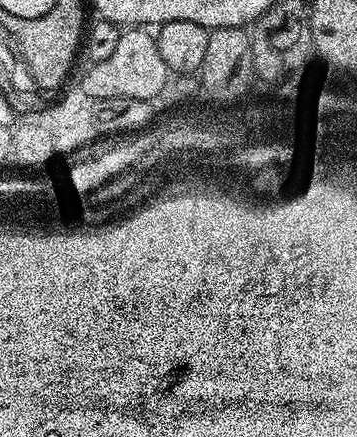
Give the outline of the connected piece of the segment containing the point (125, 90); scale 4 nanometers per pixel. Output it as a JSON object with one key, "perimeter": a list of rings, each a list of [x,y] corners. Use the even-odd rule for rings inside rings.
{"perimeter":[[[137,29],[141,31],[122,30],[119,42],[115,44],[115,49],[111,52],[111,57],[105,58],[103,61],[92,64],[82,79],[79,79],[79,85],[83,89],[88,89],[94,93],[108,93],[116,95],[119,99],[148,99],[154,100],[159,89],[170,86],[171,72],[168,65],[163,61],[163,53],[159,53],[159,45],[157,44],[156,34],[150,33],[148,30]]]}

